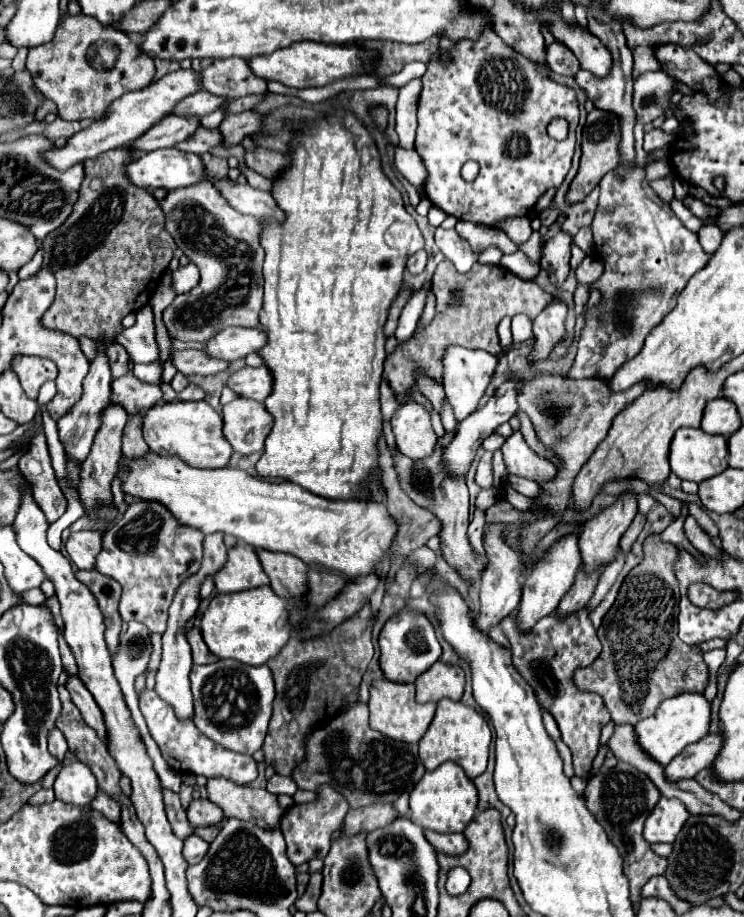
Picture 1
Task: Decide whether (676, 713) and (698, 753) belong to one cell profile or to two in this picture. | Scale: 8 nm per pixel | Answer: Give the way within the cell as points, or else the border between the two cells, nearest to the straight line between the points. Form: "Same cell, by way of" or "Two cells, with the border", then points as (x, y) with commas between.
Two cells, with the border (664, 767), (667, 767), (676, 759), (686, 747), (698, 743), (699, 740), (708, 736), (708, 734)

